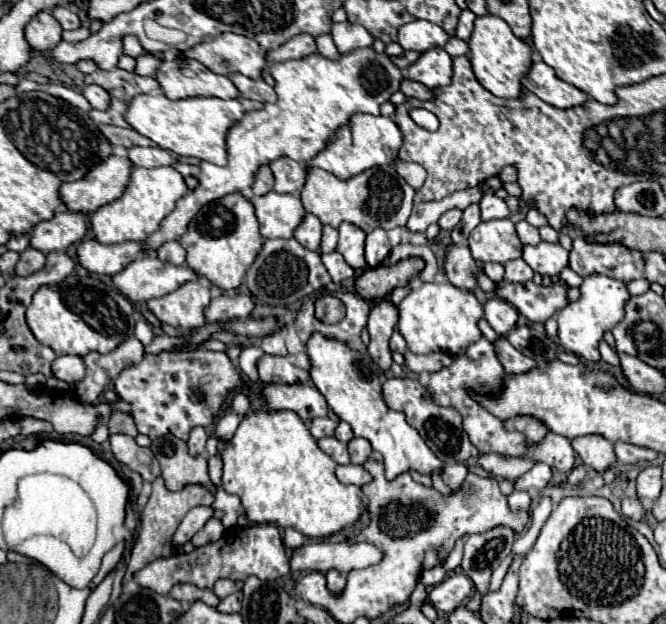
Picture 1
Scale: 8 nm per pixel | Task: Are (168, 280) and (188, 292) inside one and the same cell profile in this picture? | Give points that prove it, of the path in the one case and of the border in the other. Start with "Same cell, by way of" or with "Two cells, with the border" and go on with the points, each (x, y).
Two cells, with the border (145, 306), (149, 299), (164, 297), (167, 293), (172, 293), (175, 289), (181, 287), (183, 283), (201, 279)

